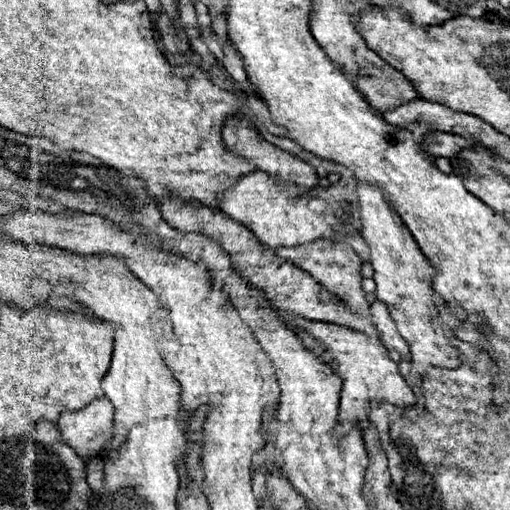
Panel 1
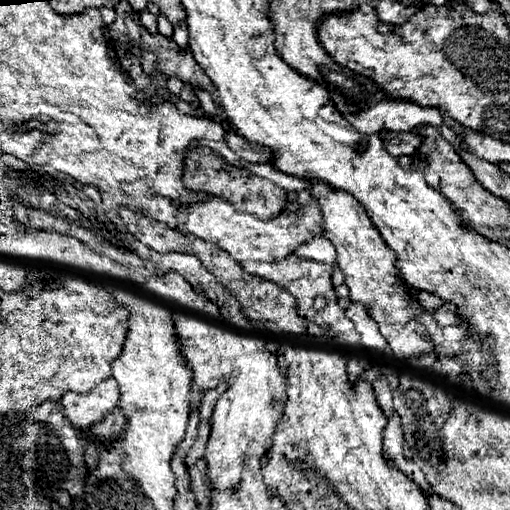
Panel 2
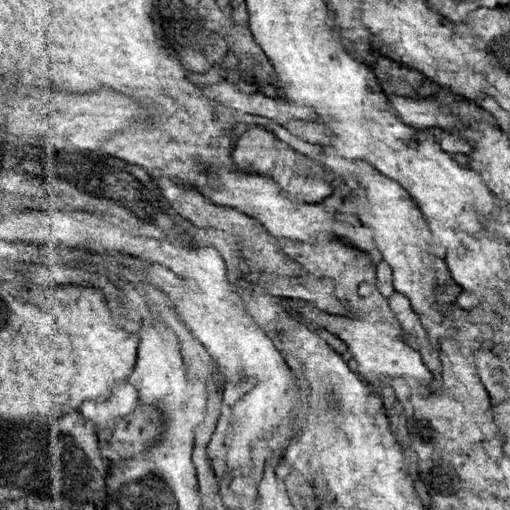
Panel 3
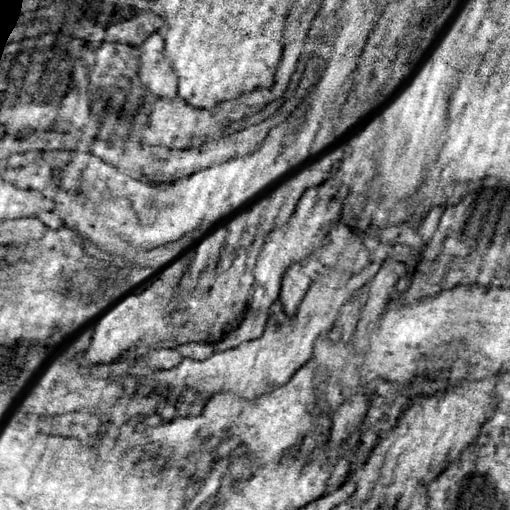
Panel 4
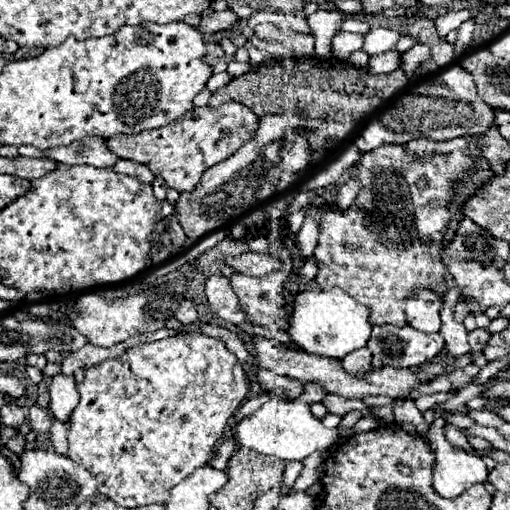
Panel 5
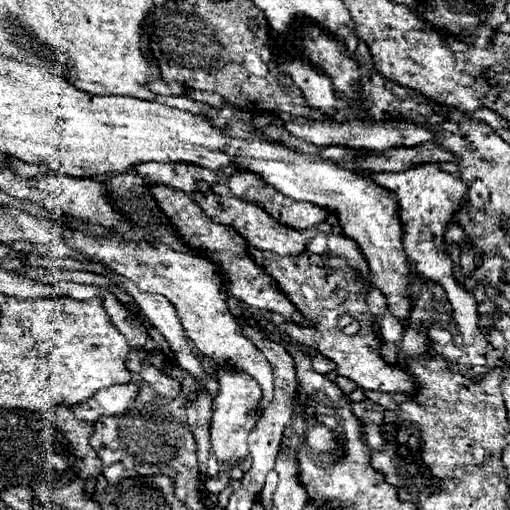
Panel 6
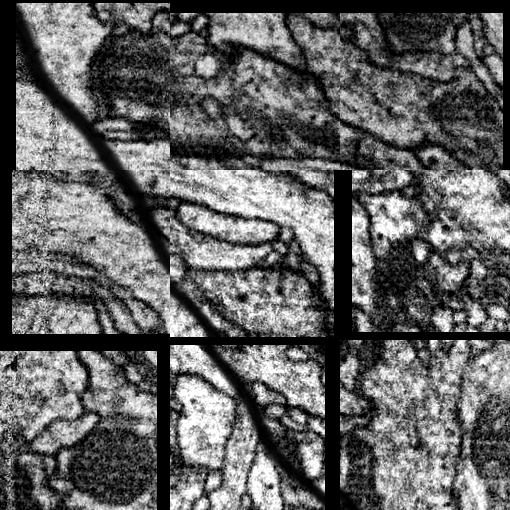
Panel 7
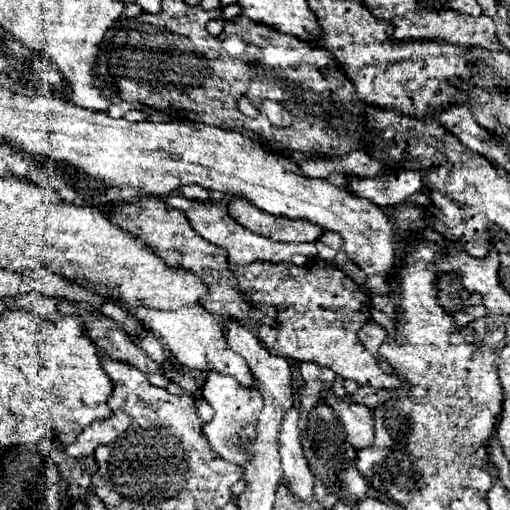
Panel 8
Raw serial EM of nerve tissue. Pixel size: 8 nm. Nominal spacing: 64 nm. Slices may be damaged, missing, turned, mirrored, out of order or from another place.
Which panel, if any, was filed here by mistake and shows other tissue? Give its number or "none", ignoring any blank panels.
5

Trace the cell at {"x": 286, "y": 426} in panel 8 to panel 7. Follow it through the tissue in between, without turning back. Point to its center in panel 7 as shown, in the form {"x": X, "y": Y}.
{"x": 264, "y": 485}

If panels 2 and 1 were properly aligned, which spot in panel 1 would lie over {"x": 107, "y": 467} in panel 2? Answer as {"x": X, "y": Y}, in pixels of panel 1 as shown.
{"x": 110, "y": 479}

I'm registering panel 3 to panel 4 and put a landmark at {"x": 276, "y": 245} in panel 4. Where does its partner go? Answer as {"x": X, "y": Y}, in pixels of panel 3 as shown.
{"x": 267, "y": 218}

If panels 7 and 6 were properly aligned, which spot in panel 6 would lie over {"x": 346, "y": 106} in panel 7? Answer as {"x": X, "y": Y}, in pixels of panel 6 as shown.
{"x": 396, "y": 70}

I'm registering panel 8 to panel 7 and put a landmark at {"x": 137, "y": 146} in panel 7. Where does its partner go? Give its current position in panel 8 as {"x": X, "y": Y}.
{"x": 162, "y": 126}

